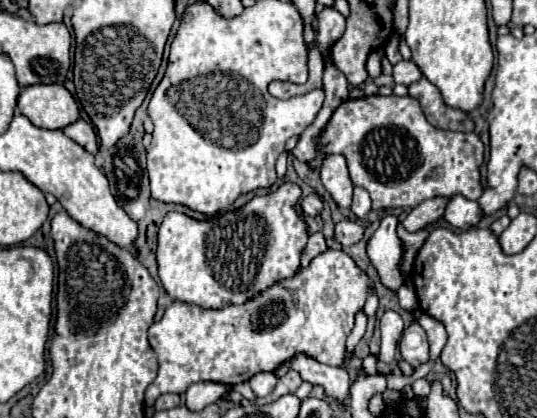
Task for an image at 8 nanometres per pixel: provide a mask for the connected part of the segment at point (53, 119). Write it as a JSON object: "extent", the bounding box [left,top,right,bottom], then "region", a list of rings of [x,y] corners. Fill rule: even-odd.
{"extent":[18,85,80,129],"region":[[[30,85],[18,97],[20,111],[40,129],[64,129],[80,119],[80,109],[64,85]]]}

